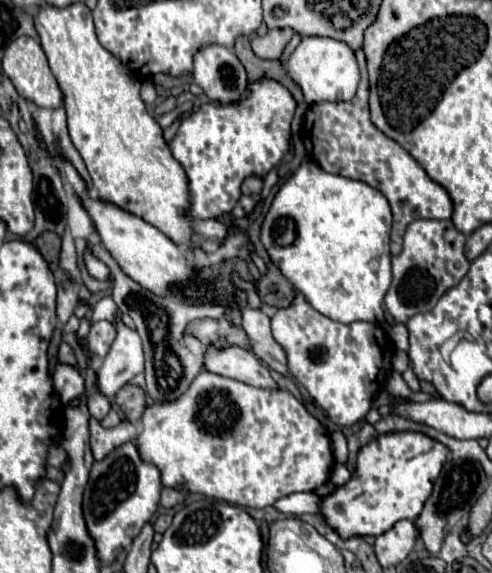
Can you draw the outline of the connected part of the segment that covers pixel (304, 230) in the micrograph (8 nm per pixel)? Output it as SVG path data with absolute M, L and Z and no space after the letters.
M305 161L275 195L261 227L261 241L271 261L319 313L339 323L385 323L383 297L391 285L389 231L391 207L381 191L363 181L325 173L317 163Z

